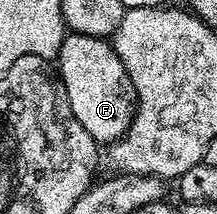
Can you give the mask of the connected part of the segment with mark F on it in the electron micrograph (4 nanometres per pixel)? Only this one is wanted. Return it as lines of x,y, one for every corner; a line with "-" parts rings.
76,32
64,35
57,71
63,79
69,106
77,114
77,122
89,130
96,144
110,146
127,133
135,117
135,87
110,39

